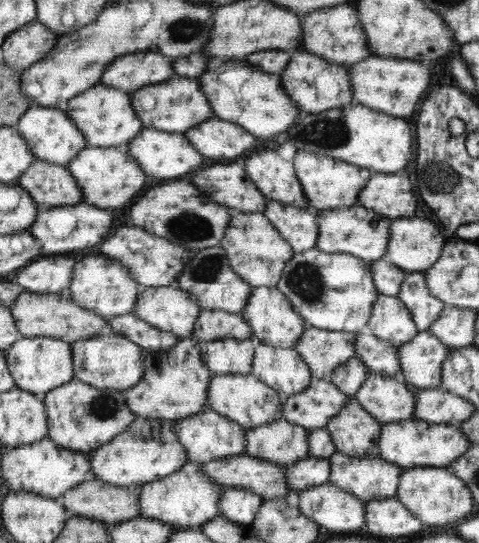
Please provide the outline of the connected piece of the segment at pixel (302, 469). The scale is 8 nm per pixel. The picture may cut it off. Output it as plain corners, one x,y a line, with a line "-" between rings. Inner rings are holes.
306,457
291,466
286,466
286,482
289,491
285,496
288,506
299,507
299,492
309,487
328,483
330,476
329,459

